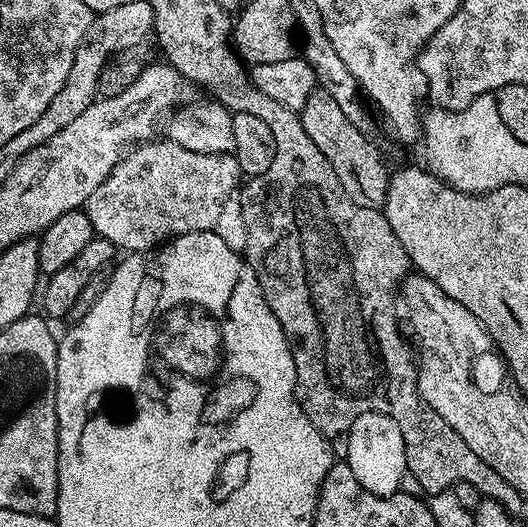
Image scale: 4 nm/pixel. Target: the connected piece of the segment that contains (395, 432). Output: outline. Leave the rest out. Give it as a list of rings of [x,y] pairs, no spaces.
[[[364,412],[346,434],[348,455],[345,464],[351,467],[352,475],[361,487],[373,495],[392,497],[402,488],[403,479],[408,476],[406,467],[406,447],[402,431],[392,416],[381,412]]]

